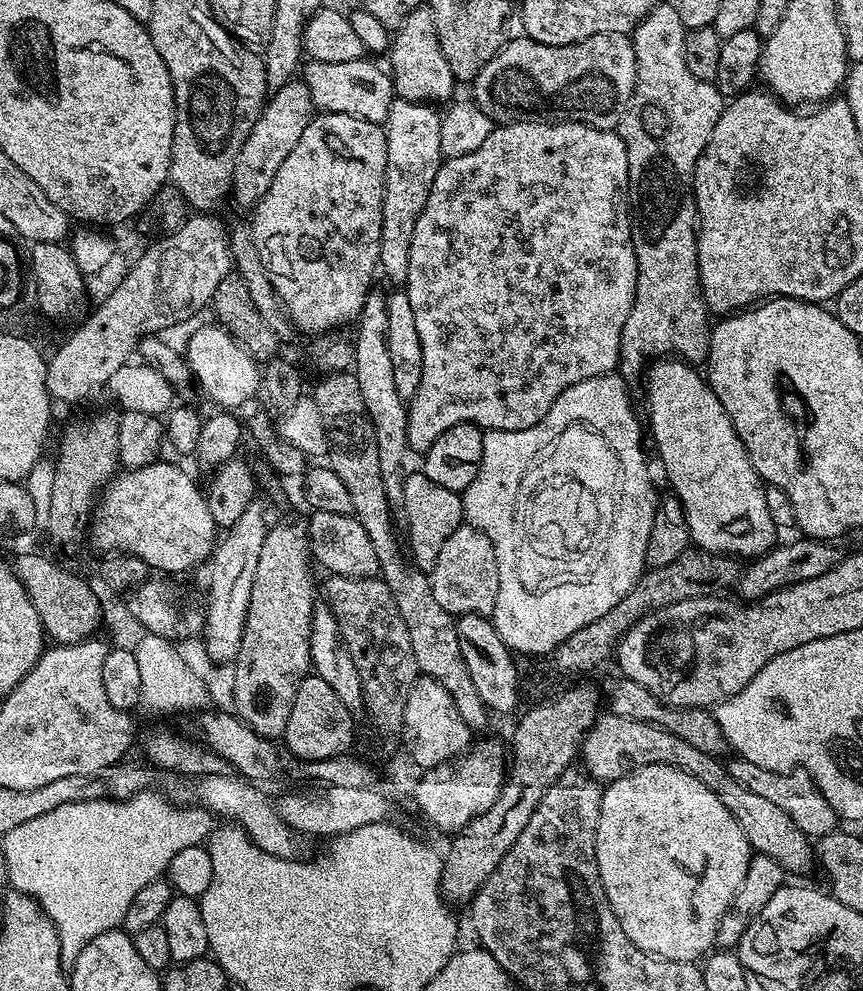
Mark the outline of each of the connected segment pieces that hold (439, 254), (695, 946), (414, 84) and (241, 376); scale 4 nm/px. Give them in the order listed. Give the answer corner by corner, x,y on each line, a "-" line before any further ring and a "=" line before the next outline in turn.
519,118
511,123
501,123
493,127
490,138
478,146
478,150
470,150
470,154
461,156
449,156
441,163
438,174
434,174
434,186
430,186
430,198
426,198
426,206
422,206
422,214
418,214
418,226
414,226
414,242
410,242
410,274
406,291
410,298
410,306
414,309
414,326
418,329
418,342
422,342
422,382
418,382
418,390
414,390
408,405
408,447
413,453
423,454
450,430
450,426
459,424
476,424
482,430
493,432
494,430
526,430
542,418
554,406
554,402
570,386
582,382
586,378
595,376
607,376
617,371
620,362
620,339
626,326
626,318
630,318
630,310
634,306
636,297
636,255
634,254
634,242
632,241
632,218
628,211
628,163
626,162
626,146
622,142
619,131
607,128
595,128
571,118
564,118
561,124
547,124
547,119
526,120
=
672,764
642,766
638,770
627,772
622,778
611,781
603,789
600,797
600,817
596,823
598,874
606,898
610,902
614,914
619,918
626,938
630,938
630,942
634,942
634,946
638,946
638,950
648,953
649,956
657,957
664,962
670,960
699,961
713,947
718,922
726,909
731,906
734,894
742,886
742,878
746,878
746,870
750,866
753,855
746,834
742,834
742,826
738,826
734,814
730,814
730,810
726,810
726,806
722,806
718,794
714,794
714,790
710,790
710,786
698,782
698,778
686,774
686,770
676,768
=
421,6
414,9
403,24
395,29
386,59
392,63
392,68
390,67
392,87
399,99
409,100
415,104
453,99
452,91
458,87
458,81
450,70
450,62
446,62
446,54
442,54
431,8
=
205,326
190,338
186,349
191,379
224,410
238,410
247,400
257,395
262,384
262,372
257,361
224,328

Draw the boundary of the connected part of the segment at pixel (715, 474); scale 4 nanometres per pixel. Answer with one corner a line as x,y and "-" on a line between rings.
657,358
647,365
646,379
643,381
644,392
648,395
648,420
646,416
646,424
650,429
650,440
656,443
656,452
660,455
660,460
664,463
664,476
668,479
671,491
682,502
682,506
686,510
686,522
688,529
692,535
691,543
697,549
702,551
713,552
718,555
734,556
737,558
759,558
770,549
777,547
778,530
774,526
774,522
770,522
770,513
766,507
766,494
764,493
765,485
760,479
760,475
756,472
756,467
750,462
746,446
742,442
742,438
738,438
738,434
734,430
734,422
730,422
730,414
726,414
726,410
722,406
722,402
718,402
718,394
714,394
714,390
708,385
707,379
703,375
700,376
695,367
691,364
685,364
679,358

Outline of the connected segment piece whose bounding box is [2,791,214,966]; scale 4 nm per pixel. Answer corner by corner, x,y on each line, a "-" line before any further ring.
144,791
136,792
126,800
75,800
3,833
2,858
8,863
8,883
13,889
35,898
42,911
51,918
60,939
61,964
71,965
90,938
120,928
126,909
130,902
134,902
134,894
138,894
146,882
161,879
178,850
203,845
207,841
214,827
214,817
207,808
191,807
175,808
167,804
163,795
144,798

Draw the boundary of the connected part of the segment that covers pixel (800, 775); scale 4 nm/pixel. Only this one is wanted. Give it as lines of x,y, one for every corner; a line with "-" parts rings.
732,758
732,761
727,761
726,767
728,769
728,773
734,778
734,782
742,782
742,786
746,786
746,790
750,790
753,794
759,794
762,798
767,798
767,800
770,802
774,802
774,806
778,806
778,810
782,810
782,814
788,814
790,816
790,822
794,822
794,826
798,826
798,830
802,830
808,835
808,837
819,838
825,836
826,834
830,834
831,832
837,831
838,824
836,824
836,820
838,820
838,813
832,809
830,802
826,802
826,798
818,790
816,783
812,781
812,776
809,774
809,772
805,772
803,770
793,770
790,772
776,773
774,770
762,770
762,766
754,766
754,762
746,762
745,760
741,760
739,758

